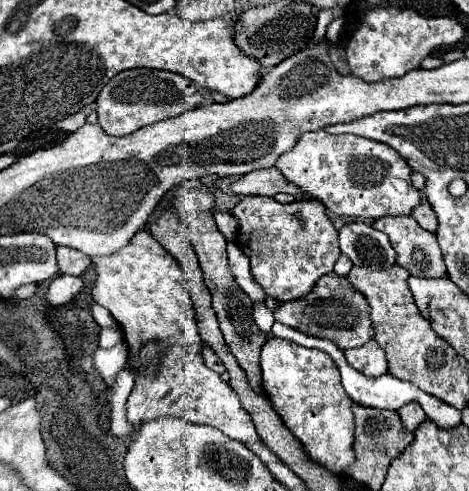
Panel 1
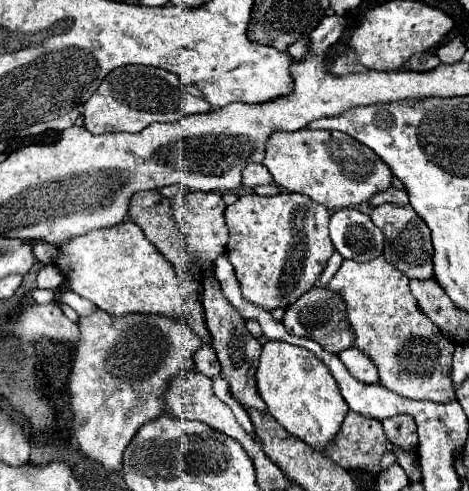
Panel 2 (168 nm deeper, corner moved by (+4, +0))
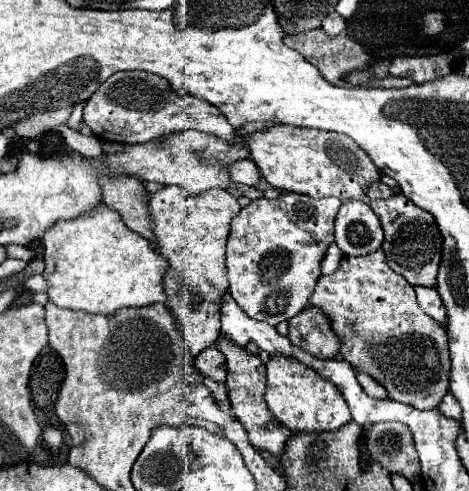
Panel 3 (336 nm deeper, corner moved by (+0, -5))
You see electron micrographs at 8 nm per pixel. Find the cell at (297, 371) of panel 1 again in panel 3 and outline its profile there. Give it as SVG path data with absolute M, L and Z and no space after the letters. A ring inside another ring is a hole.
M272 354L266 364L266 404L272 414L292 434L302 432L334 432L352 420L344 396L332 382L324 382L316 370L300 364L300 360Z

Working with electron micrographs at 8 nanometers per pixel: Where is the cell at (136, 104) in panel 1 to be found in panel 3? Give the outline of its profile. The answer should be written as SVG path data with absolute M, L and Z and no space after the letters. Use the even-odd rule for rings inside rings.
M144 70L116 72L102 82L96 94L92 94L84 106L84 124L96 138L120 144L150 142L162 134L166 136L182 130L208 132L224 140L234 138L234 128L228 124L224 114L220 114L220 110L196 96L178 94L166 78Z

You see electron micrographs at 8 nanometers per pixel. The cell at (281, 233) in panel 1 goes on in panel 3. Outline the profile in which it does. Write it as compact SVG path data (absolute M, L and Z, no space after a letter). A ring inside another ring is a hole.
M280 194L276 200L258 198L252 200L240 214L230 222L230 236L226 244L226 268L232 298L238 306L254 320L264 320L272 326L282 320L290 320L302 308L308 306L308 298L320 278L320 264L330 244L334 244L334 216L340 208L338 198L312 200L302 194Z

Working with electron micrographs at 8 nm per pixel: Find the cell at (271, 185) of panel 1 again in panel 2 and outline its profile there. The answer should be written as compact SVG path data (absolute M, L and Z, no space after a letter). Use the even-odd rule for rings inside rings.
M250 163L244 167L242 171L242 185L246 187L258 187L258 185L268 185L274 183L272 175L268 173L268 169L262 163Z

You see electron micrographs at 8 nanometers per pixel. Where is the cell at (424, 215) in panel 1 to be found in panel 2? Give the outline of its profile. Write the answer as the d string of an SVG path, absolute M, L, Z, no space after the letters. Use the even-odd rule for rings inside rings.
M388 187L386 191L380 191L380 193L372 195L368 203L370 203L370 205L382 205L382 203L408 205L410 201L408 201L408 195L406 195L406 191L402 191L402 189L394 189L394 187Z

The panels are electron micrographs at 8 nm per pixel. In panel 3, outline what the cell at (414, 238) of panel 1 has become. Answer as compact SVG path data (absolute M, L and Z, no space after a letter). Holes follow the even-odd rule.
M396 194L396 198L388 198L388 200L370 200L368 206L382 222L386 234L382 250L386 254L388 266L396 274L404 276L412 286L434 286L440 266L440 256L442 256L442 238L440 232L436 230L436 222L432 214L420 210L414 202L410 202L402 194Z

